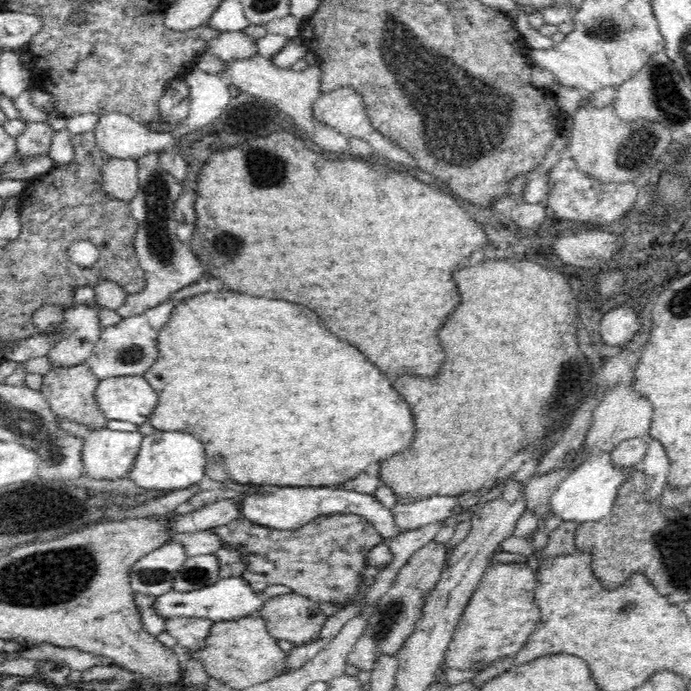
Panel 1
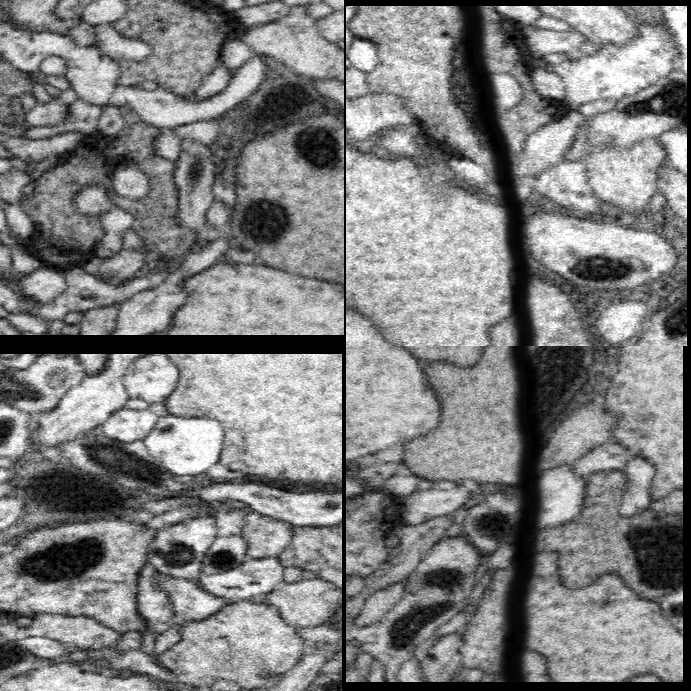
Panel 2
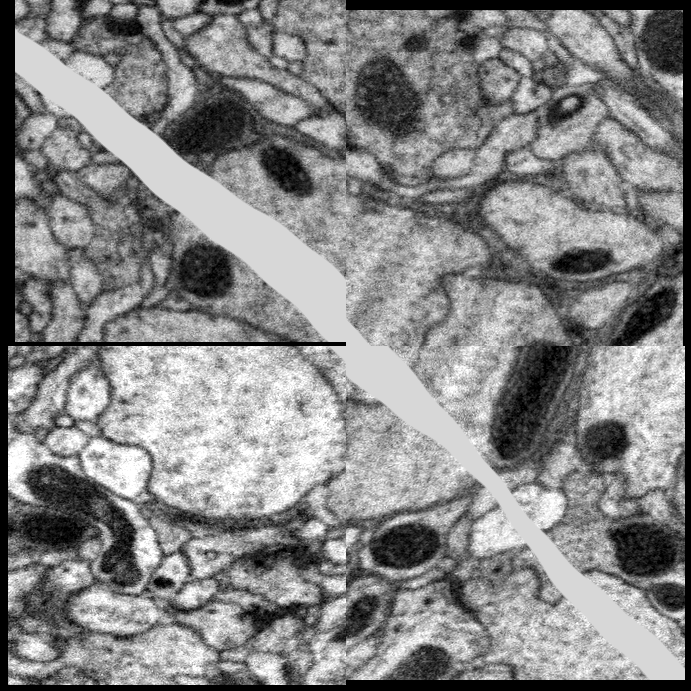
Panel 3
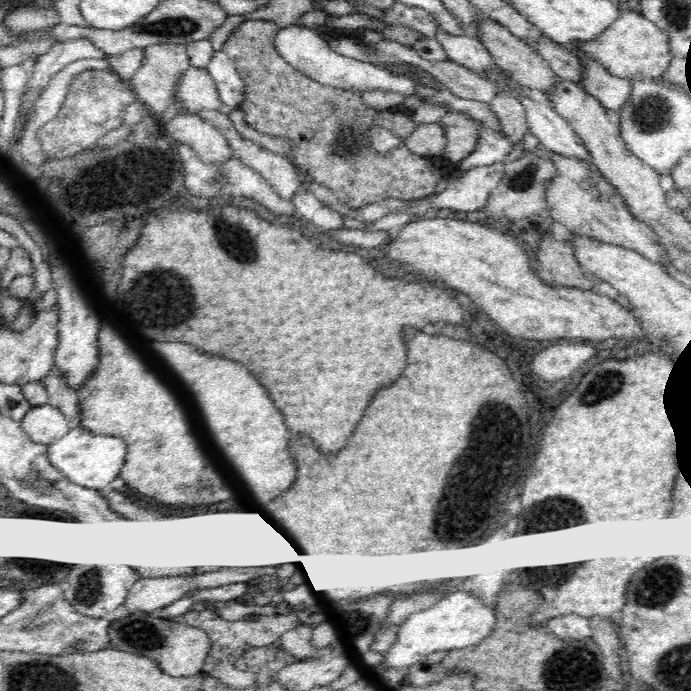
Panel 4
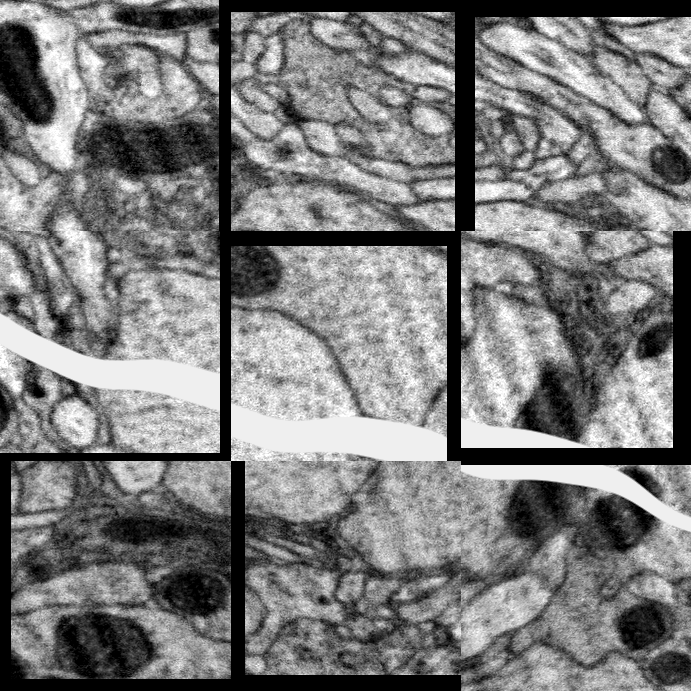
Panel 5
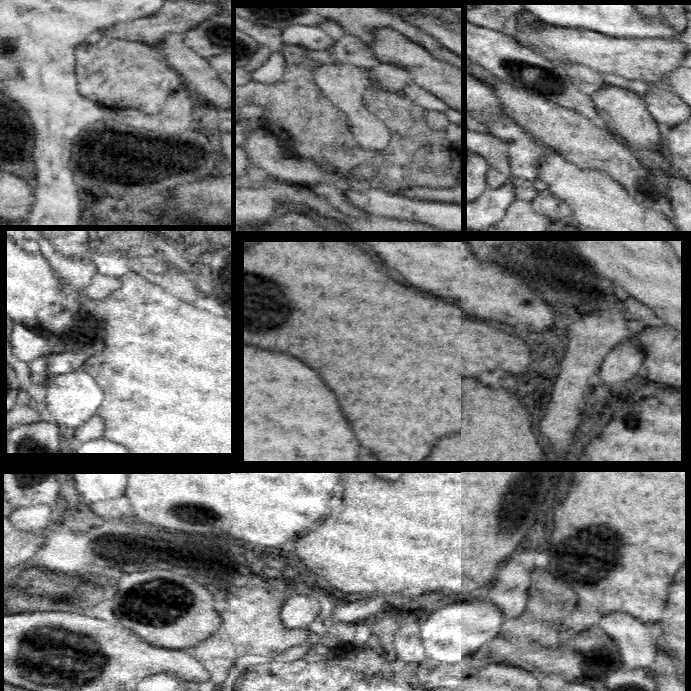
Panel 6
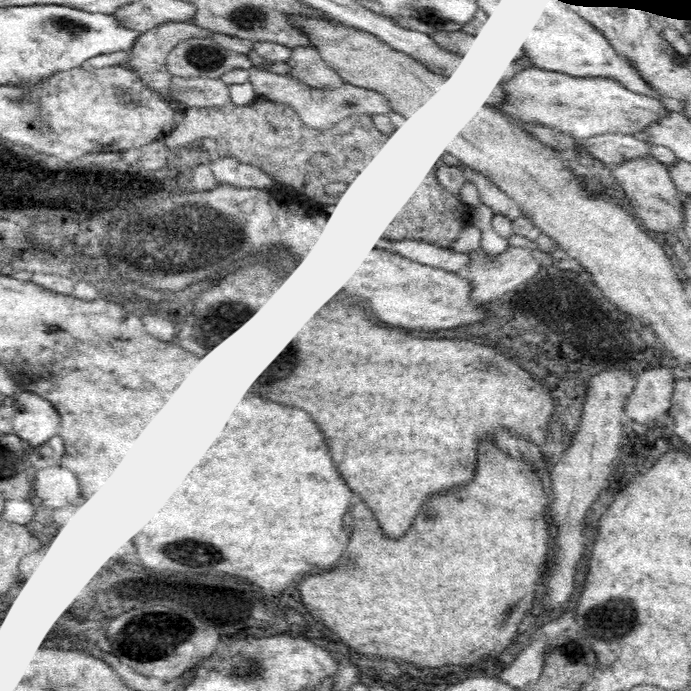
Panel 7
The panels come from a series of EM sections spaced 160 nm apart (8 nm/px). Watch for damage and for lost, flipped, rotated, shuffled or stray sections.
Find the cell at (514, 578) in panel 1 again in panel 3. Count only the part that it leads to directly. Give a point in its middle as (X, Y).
(430, 639)

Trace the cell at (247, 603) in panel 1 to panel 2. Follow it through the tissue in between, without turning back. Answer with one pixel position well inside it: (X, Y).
(259, 577)

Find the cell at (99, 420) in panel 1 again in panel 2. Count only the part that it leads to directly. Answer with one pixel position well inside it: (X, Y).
(98, 324)

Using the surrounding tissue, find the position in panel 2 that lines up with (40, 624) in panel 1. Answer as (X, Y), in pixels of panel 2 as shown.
(52, 605)

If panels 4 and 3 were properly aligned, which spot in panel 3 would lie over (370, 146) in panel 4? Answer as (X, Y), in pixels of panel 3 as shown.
(397, 104)

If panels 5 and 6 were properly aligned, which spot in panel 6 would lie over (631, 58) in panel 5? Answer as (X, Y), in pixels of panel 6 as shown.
(618, 77)

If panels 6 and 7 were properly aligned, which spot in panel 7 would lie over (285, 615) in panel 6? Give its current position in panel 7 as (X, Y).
(293, 657)

